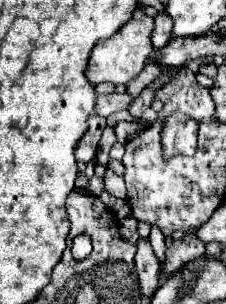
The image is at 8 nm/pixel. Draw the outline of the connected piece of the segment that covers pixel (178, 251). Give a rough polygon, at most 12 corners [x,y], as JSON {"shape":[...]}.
{"shape":[[195,234],[171,242],[161,266],[177,272],[205,252]]}

